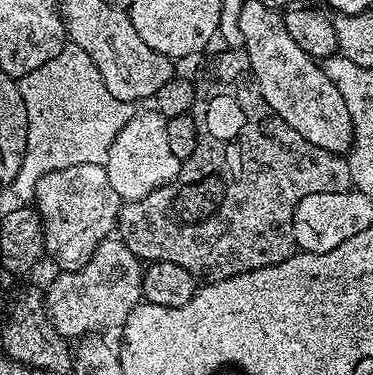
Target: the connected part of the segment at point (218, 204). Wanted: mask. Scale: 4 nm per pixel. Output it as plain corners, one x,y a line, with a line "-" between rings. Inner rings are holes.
243,49
222,51
209,64
208,71
201,76
200,82
195,83
195,87
196,99
190,111
198,128
198,148
194,148
194,156
190,156
186,161
180,163
180,171
176,173
176,179
173,182
168,182
162,188
150,192
150,196
146,196
142,200
124,202
120,207
120,214
116,218
115,233
120,241
126,244
126,248
130,248
130,252
134,252
134,256
145,263
178,264
178,268
186,268
186,272
190,272
205,283
222,280
220,274
226,274
228,277
234,276
232,270
239,270
240,273
250,272
248,266
254,266
256,269
266,268
264,262
271,262
272,265
282,264
280,258
284,259
284,254
297,253
298,247
294,238
220,238
220,230
276,230
276,226
284,226
284,218
288,218
288,214
294,216
294,208
306,196
314,196
314,192
346,192
353,189
348,159
344,154
335,154
326,148
318,148
318,144
310,144
310,140
306,140
298,132
294,132
294,128
290,128
290,124
286,124
286,120
282,120
273,112
270,104
266,104
266,100
260,95
260,88
252,76
250,60

